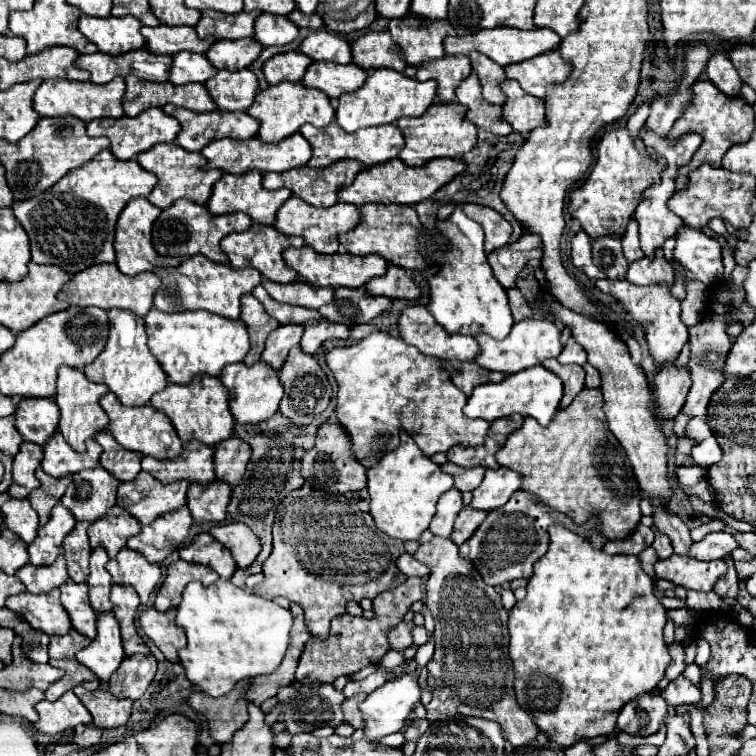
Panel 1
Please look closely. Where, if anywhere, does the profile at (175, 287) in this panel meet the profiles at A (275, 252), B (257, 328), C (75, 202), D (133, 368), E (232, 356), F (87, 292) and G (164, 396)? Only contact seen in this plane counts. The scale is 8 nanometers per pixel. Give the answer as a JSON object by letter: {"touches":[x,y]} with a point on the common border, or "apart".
{"A":{"touches":[246,268]},"B":{"touches":[240,303]},"C":"apart","D":"apart","E":{"touches":[196,309]},"F":{"touches":[154,295]},"G":"apart"}

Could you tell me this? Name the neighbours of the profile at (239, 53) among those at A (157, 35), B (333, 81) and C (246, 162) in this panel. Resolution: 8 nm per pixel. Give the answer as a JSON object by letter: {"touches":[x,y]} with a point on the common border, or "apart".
{"A":{"touches":[210,46]},"B":"apart","C":"apart"}

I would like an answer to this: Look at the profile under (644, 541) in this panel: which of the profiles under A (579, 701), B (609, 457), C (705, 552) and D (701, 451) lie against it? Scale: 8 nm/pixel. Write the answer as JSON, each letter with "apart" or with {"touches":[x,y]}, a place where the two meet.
{"A":{"touches":[617,554]},"B":{"touches":[627,537]},"C":"apart","D":"apart"}

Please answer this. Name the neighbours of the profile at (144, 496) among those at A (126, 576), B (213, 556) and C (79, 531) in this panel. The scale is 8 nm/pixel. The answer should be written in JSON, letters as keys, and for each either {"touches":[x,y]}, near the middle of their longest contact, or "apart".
{"A":"apart","B":"apart","C":"apart"}

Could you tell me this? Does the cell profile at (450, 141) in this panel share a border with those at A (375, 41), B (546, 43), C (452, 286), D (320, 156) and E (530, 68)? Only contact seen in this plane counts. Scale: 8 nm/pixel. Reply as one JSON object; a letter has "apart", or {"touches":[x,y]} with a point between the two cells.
{"A":"apart","B":"apart","C":"apart","D":{"touches":[403,136]},"E":"apart"}

